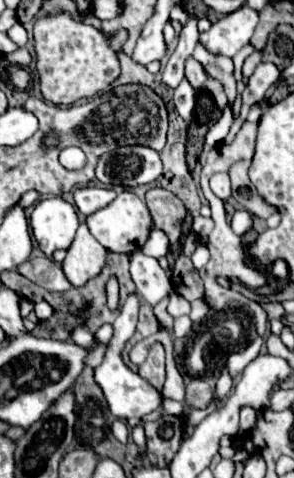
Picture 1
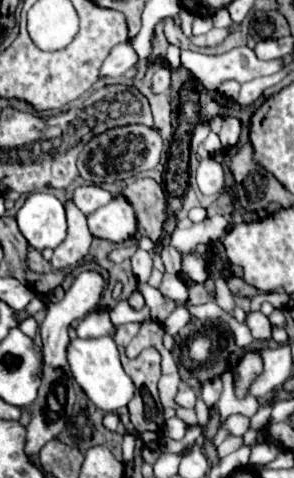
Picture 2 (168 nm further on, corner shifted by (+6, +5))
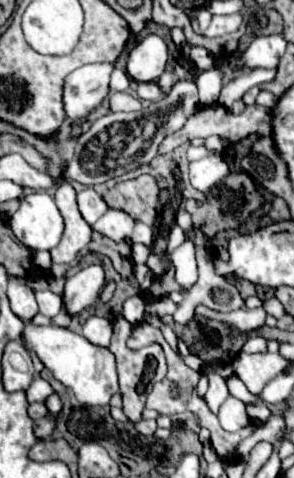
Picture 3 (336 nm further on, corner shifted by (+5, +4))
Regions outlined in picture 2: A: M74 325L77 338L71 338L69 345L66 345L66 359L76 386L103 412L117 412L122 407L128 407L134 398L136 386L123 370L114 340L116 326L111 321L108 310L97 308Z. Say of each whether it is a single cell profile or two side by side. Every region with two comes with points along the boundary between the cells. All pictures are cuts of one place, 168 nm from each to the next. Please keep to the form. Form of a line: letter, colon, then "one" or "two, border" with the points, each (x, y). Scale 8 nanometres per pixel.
A: two, border (113, 336), (95, 337), (77, 337)

